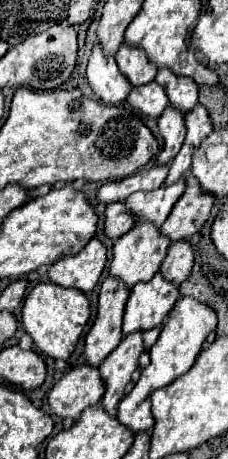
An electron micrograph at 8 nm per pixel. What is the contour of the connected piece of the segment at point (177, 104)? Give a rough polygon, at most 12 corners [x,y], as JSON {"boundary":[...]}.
{"boundary":[[167,68],[155,80],[183,114],[199,104],[199,86]]}

